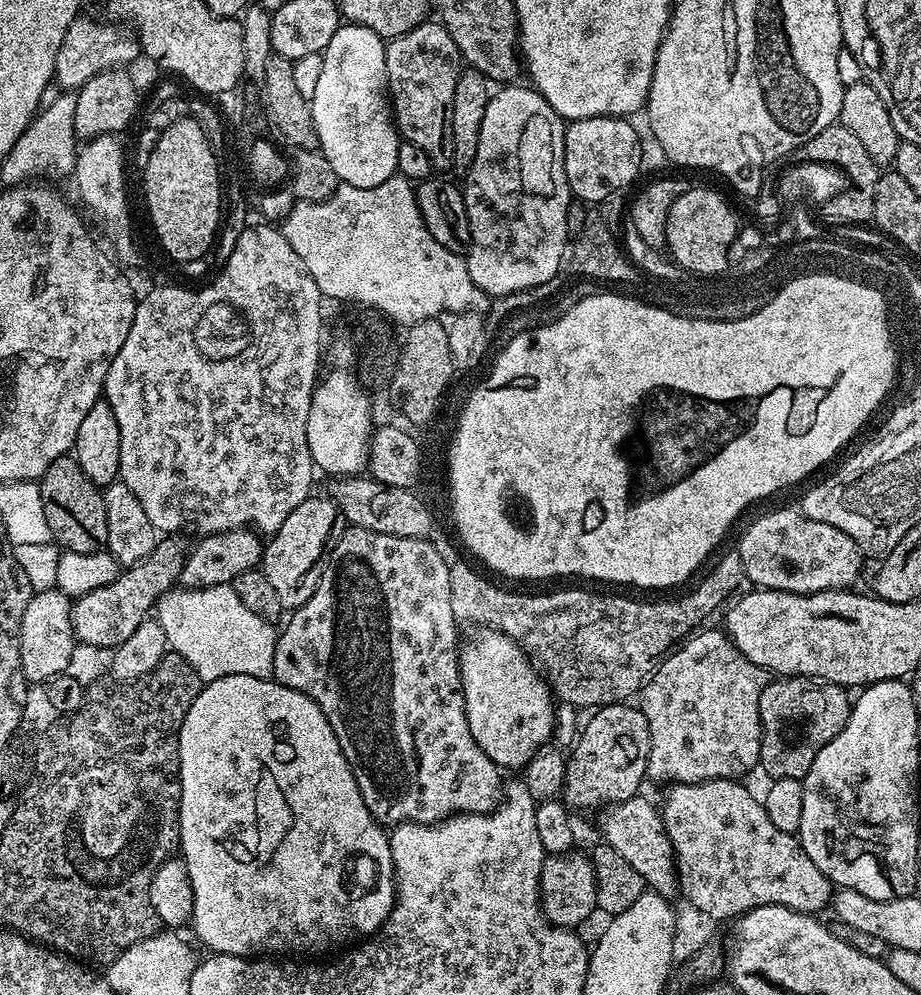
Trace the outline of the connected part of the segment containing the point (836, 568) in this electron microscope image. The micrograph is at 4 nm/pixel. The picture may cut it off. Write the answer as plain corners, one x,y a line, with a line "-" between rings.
780,508
760,516
744,532
738,545
744,575
757,589
793,592
809,596
812,592
848,590
860,576
862,553
854,538
842,534
826,522
814,522
799,510

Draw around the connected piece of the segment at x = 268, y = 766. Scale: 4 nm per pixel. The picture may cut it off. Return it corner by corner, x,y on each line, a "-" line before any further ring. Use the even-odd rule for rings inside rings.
234,674
233,676
218,678
216,681
205,683
200,689
198,698
186,710
186,718
182,722
180,731
180,846
182,859
186,870
190,874
190,882
194,886
194,910
190,928
196,931
196,936
209,949
212,954
221,956
242,956
245,958
260,958
265,954
280,954
276,952
328,952
339,949
341,946
351,945
361,938
367,938
372,933
379,930
387,918
392,903
396,901
396,877
392,874
392,855
390,854
389,833
380,825
379,822
366,810
366,802
362,802
362,794
358,790
358,782
354,782
354,774
346,762
346,754
342,754
342,746
338,746
338,738
334,730
330,730
330,722
326,722
326,714
317,704
306,694
302,694
293,688
287,688
276,683
275,679
250,677
246,674

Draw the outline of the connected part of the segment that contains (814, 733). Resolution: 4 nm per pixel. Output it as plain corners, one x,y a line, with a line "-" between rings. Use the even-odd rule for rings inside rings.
789,676
787,678
769,679
762,690
758,710
762,722
762,738
768,744
760,744
761,769
768,765
768,748
776,748
776,756
784,752
784,760
788,764
796,764
796,760
804,760
804,764
814,766
814,758
818,758
818,750
826,746
846,726
848,715
852,712
853,701
839,684
821,682
815,678
-
804,680
804,688
800,683
-
804,740
812,740
812,756
796,756
796,752
804,752

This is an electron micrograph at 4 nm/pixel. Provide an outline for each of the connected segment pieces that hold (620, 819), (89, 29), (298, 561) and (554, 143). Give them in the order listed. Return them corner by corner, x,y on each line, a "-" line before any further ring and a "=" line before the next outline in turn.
640,799
624,800
620,804
611,805
605,811
608,813
600,824
601,830
604,831
603,843
618,850
618,854
622,854
622,858
626,858
626,862
630,862
630,866
634,866
638,874
642,874
645,885
651,891
653,888
660,896
677,895
678,877
672,839
664,831
664,821
657,805
655,808
650,801
=
77,15
76,20
70,22
70,30
66,30
66,38
62,38
62,46
58,46
54,80
64,90
78,90
99,72
131,65
131,60
141,55
140,41
127,27
116,22
103,24
100,20
91,20
84,15
=
309,495
307,500
290,510
290,518
282,522
279,530
271,533
264,545
262,571
266,578
270,578
270,586
274,586
278,602
282,602
285,610
301,608
314,594
328,567
328,557
346,531
346,521
335,499
328,497
327,500
324,496
316,495
=
504,86
501,92
493,91
488,97
488,105
486,106
486,114
482,118
482,134
478,134
478,150
474,154
474,162
468,167
466,175
463,177
462,191
464,193
464,205
466,206
466,214
470,222
470,234
472,235
471,247
466,253
468,261
468,269
470,270
470,278
472,284
478,286
484,291
484,295
489,298
495,296
512,296
515,292
524,292
527,288
536,288
539,284
548,284
556,276
556,271
560,268
560,263
565,263
566,246
569,243
570,235
568,233
568,225
570,217
568,217
568,207
574,204
574,197
568,179
566,178
566,166
564,165
564,130
566,121
563,116
558,115
554,110
554,106
550,106
550,102
546,102
546,98
542,98
542,94
531,86
525,88
512,88
516,86

